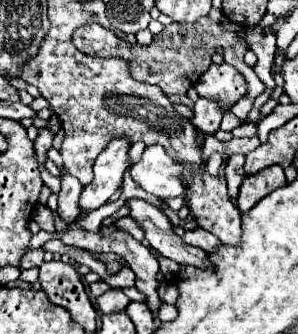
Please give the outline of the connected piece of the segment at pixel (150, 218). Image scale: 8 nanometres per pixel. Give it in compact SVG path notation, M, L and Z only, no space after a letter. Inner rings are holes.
M130 198L126 200L126 204L130 208L130 218L134 218L138 222L138 226L144 230L146 234L146 242L156 248L162 256L178 262L178 264L186 264L186 266L198 266L198 268L214 268L214 264L208 258L208 252L184 244L184 240L180 236L174 234L174 228L170 224L170 220L166 218L164 212L160 212L156 206L138 200L138 198Z

